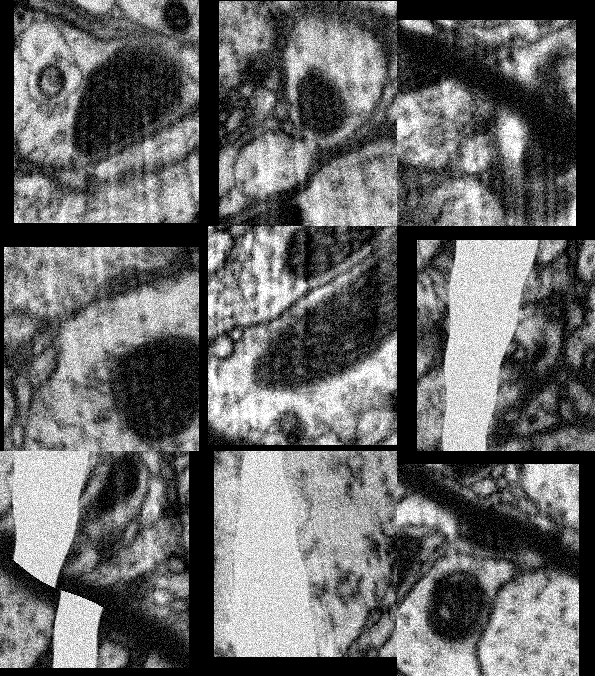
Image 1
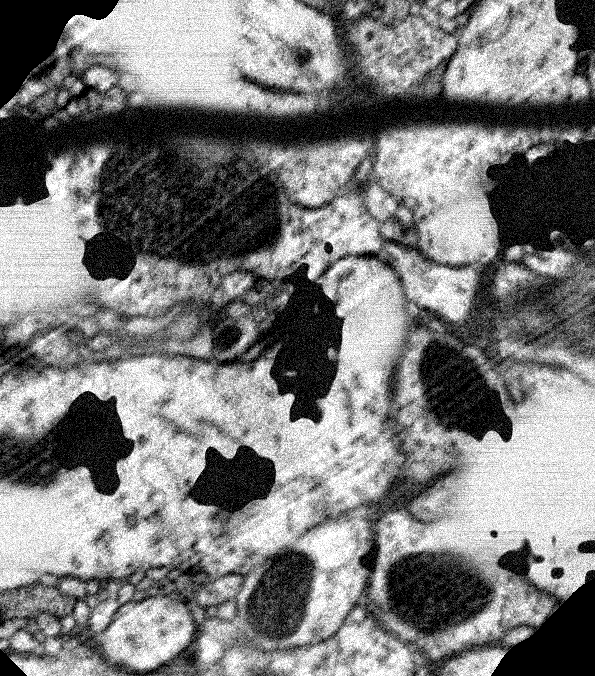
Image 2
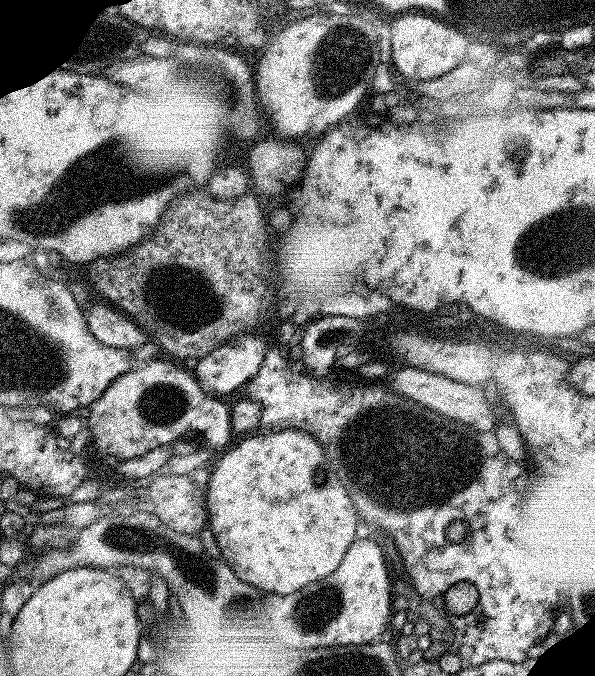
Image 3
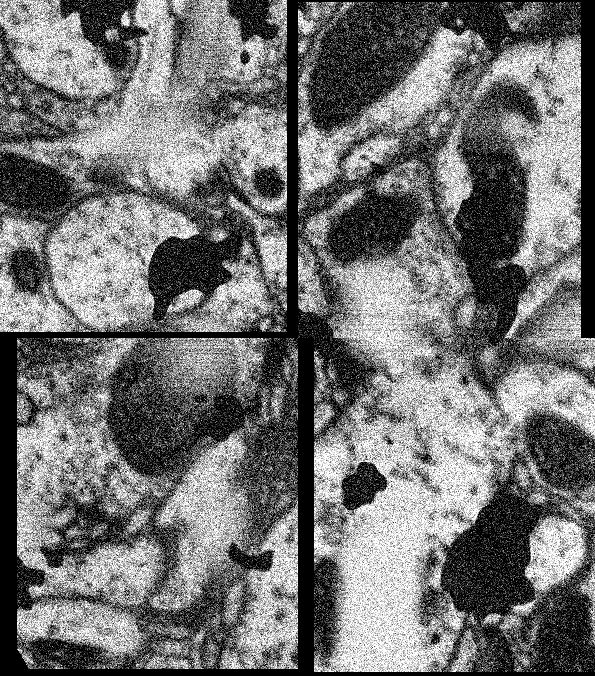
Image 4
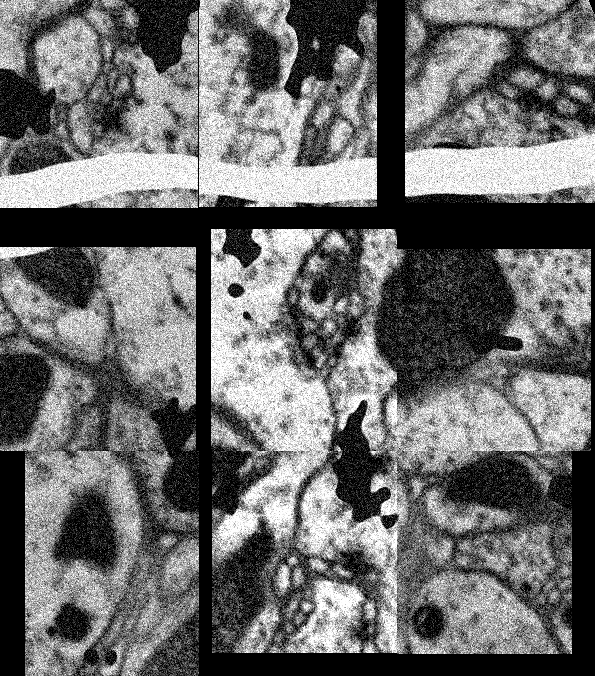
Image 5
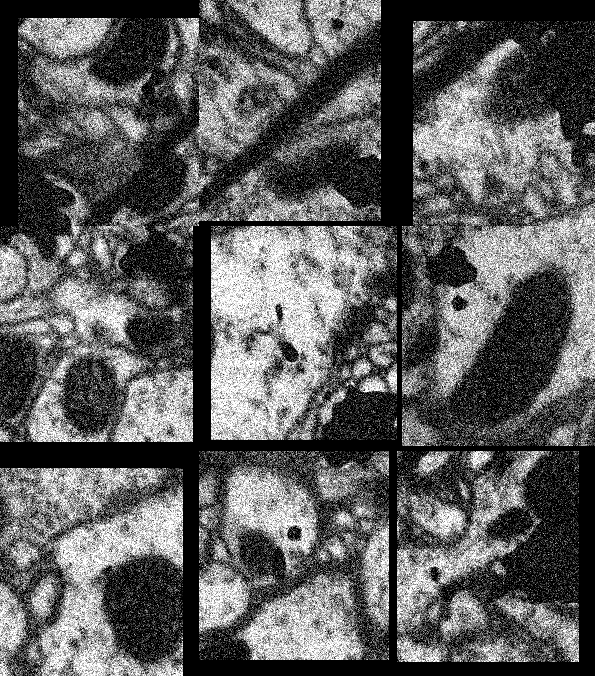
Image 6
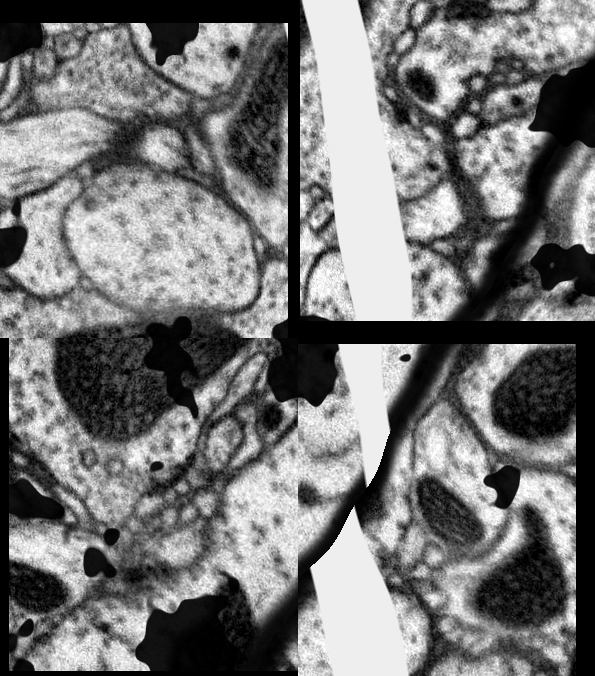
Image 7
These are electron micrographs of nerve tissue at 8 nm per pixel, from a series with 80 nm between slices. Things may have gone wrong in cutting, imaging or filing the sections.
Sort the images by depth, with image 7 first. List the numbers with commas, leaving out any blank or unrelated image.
7, 2, 5, 4, 3, 1, 6

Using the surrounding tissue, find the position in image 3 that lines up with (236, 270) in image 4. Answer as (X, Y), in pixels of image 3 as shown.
(254, 405)

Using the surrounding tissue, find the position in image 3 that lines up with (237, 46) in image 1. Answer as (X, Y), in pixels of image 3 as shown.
(365, 162)

